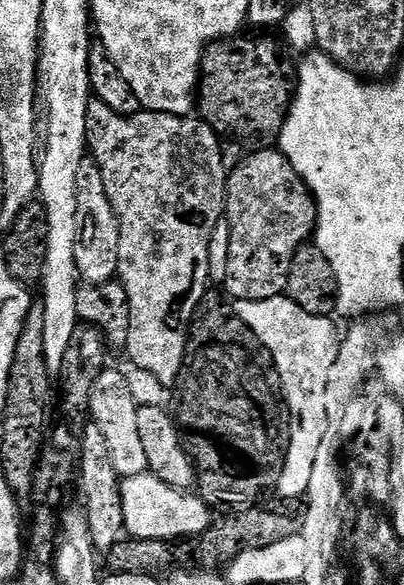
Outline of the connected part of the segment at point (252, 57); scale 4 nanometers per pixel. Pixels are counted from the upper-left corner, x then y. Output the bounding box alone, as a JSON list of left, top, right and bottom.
[197,33,297,145]

